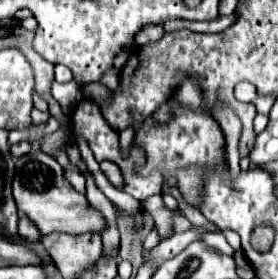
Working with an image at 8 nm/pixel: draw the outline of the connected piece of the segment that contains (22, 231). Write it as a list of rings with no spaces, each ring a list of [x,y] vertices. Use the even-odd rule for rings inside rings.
[[[19,216],[19,236],[25,242],[37,242],[41,238],[41,232],[37,230],[37,226],[27,218],[27,216]]]

